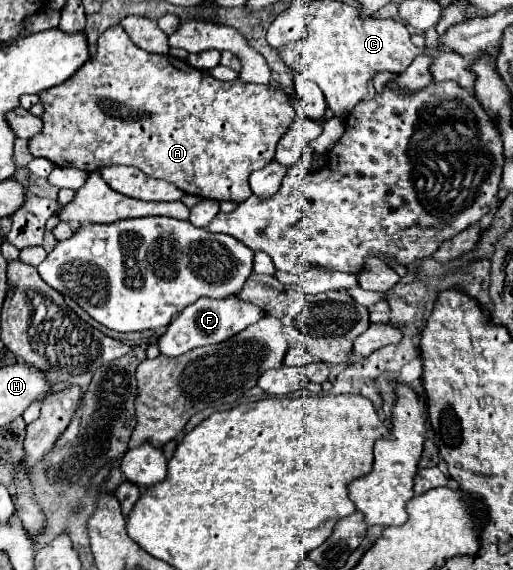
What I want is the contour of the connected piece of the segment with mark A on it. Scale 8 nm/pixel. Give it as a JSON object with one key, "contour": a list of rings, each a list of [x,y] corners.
{"contour":[[[120,26],[108,28],[98,38],[96,56],[88,58],[66,82],[42,92],[40,102],[44,106],[44,128],[28,142],[36,158],[46,158],[56,166],[80,168],[88,174],[114,164],[134,166],[146,176],[174,184],[184,194],[218,202],[244,202],[252,196],[248,176],[274,160],[276,144],[296,118],[286,94],[242,80],[222,82],[170,54],[148,54]]]}

